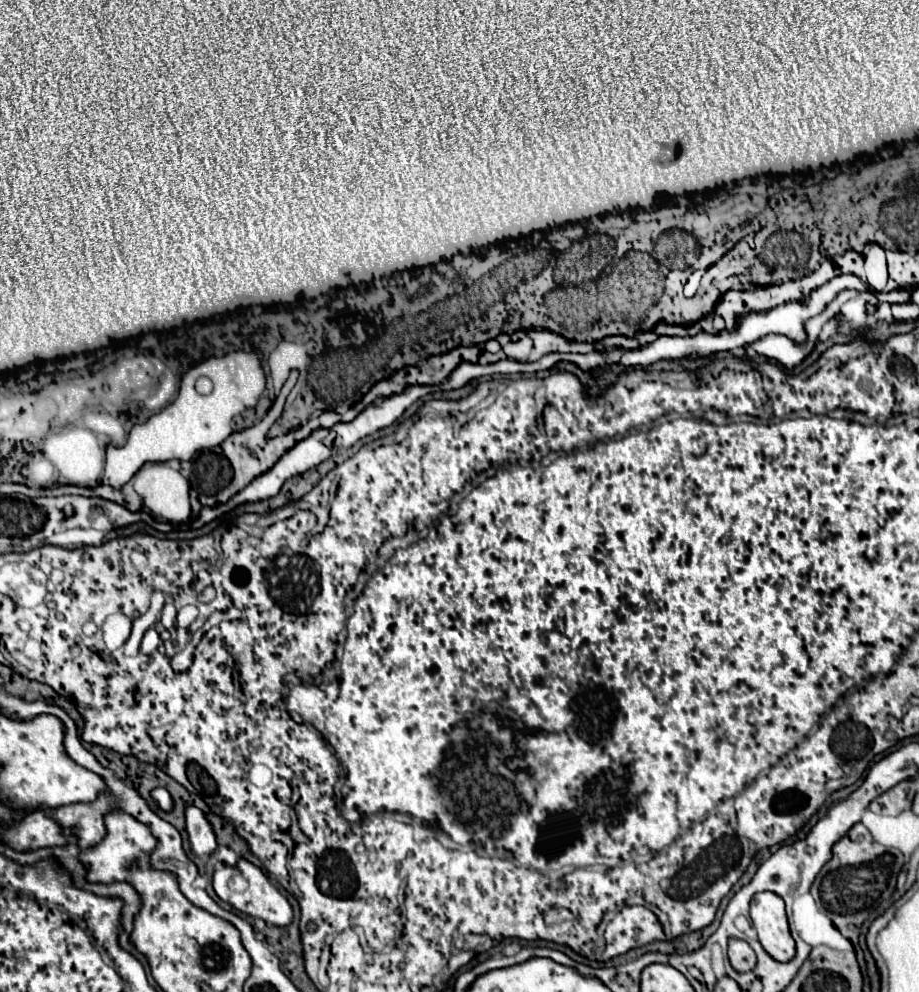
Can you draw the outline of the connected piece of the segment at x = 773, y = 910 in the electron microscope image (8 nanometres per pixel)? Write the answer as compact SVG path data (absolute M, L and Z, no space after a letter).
M763 891L751 899L751 919L763 949L777 961L789 961L795 955L795 941L789 933L785 903L777 893Z

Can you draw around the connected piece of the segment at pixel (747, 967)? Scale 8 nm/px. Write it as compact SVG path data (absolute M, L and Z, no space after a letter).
M731 939L729 941L729 961L735 967L735 971L751 971L755 967L755 951L751 945L743 939Z

